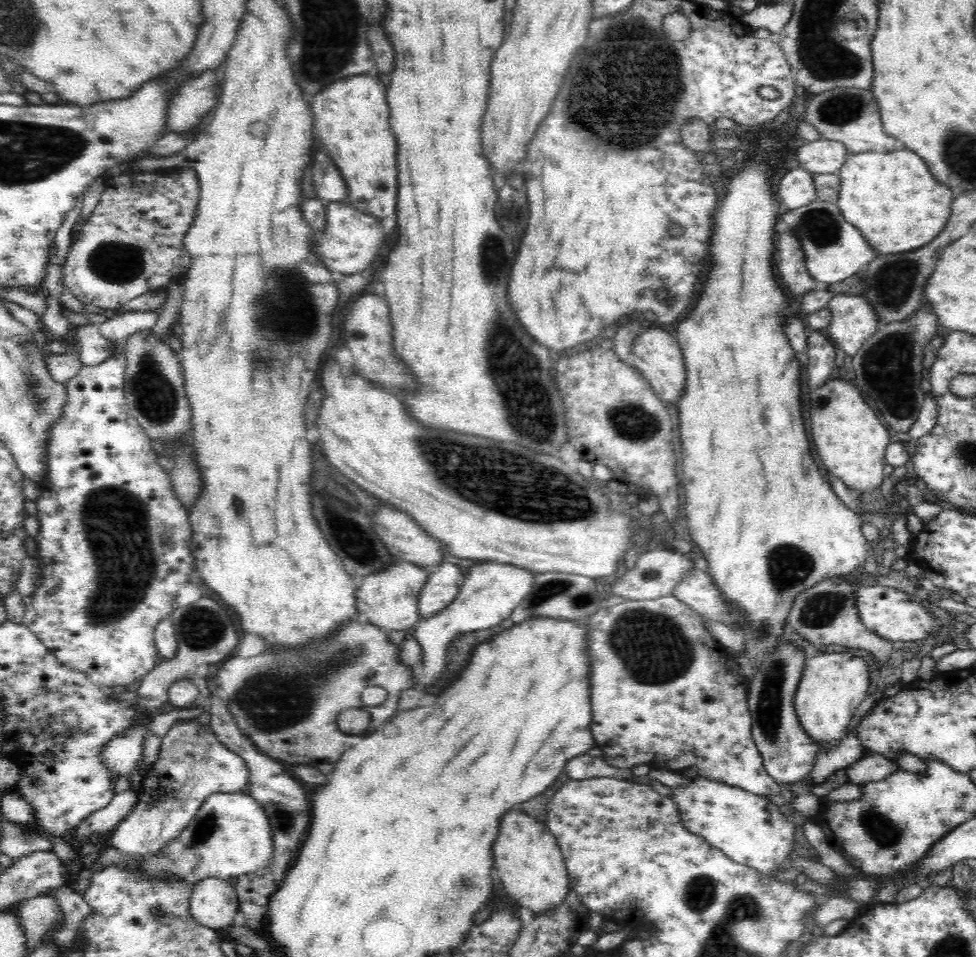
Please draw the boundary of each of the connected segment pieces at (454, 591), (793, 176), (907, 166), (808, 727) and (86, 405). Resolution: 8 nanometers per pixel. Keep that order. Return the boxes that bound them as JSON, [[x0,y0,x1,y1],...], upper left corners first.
[[418,563,464,618],[777,167,816,210],[836,148,952,254],[794,652,870,749],[23,351,194,689]]

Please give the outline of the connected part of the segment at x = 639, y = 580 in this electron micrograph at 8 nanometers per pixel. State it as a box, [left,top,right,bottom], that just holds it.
[606,550,694,600]

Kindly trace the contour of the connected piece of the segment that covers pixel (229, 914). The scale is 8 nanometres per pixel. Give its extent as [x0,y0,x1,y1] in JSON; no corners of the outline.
[190,876,239,930]

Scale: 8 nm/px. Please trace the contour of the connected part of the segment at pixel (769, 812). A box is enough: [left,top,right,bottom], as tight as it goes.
[671,776,796,875]

